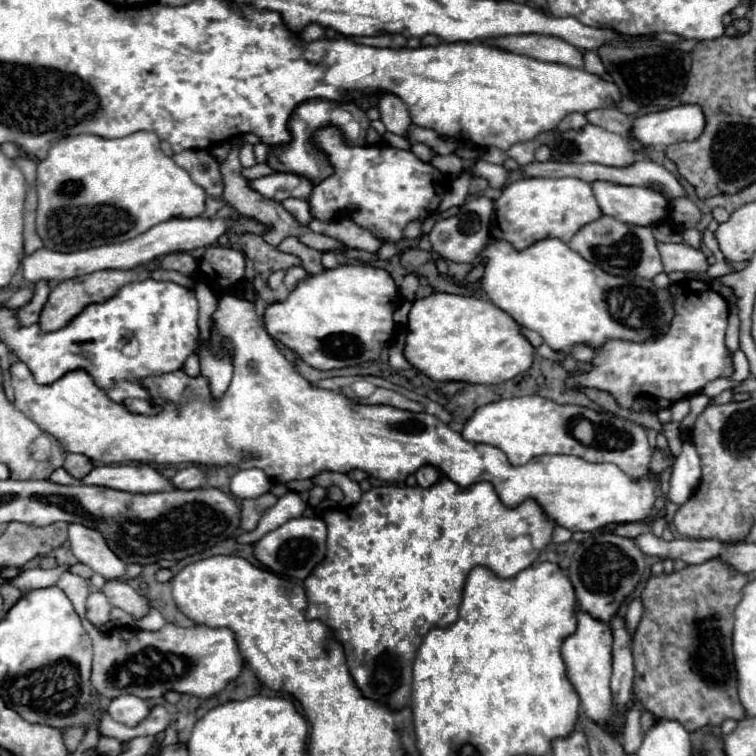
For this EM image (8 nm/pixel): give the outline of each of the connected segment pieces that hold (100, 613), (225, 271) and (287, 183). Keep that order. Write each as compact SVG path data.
M96 591L88 597L88 619L94 627L102 627L110 621L110 605L102 591Z
M210 245L198 263L200 263L200 271L214 269L218 277L230 279L232 283L236 283L236 281L240 281L240 277L244 277L244 253L234 251L230 247Z
M272 173L268 177L252 179L248 185L258 191L266 199L274 201L284 201L288 197L298 197L298 199L308 199L312 191L312 183L300 175L294 173Z

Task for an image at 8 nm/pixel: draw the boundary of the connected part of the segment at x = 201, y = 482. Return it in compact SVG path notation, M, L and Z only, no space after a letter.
M198 467L180 469L172 479L172 485L178 489L200 489L206 485L206 477Z

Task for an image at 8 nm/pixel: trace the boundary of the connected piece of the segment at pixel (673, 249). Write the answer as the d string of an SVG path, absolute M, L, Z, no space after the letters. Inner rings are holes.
M656 243L660 249L660 257L662 257L662 265L664 271L682 271L682 273L690 273L690 271L706 271L708 263L706 263L706 255L686 243Z

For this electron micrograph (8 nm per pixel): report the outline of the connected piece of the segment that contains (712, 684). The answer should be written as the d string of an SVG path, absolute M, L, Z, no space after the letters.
M712 557L700 565L686 565L680 571L648 575L642 591L644 615L634 633L634 697L658 719L674 719L686 731L696 731L706 725L720 725L726 719L740 721L746 717L738 699L736 669L732 655L734 607L740 601L740 591L748 575L732 569L722 557Z

